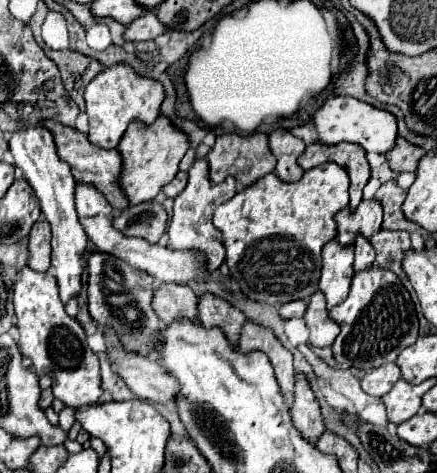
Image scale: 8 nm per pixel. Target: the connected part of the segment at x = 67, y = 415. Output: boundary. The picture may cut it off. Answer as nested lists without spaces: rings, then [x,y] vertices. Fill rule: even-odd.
[[[66,406],[66,408],[62,408],[62,412],[58,414],[58,418],[60,418],[60,426],[62,426],[66,432],[68,432],[68,430],[72,428],[72,424],[76,422],[76,412],[78,412],[78,410]]]

